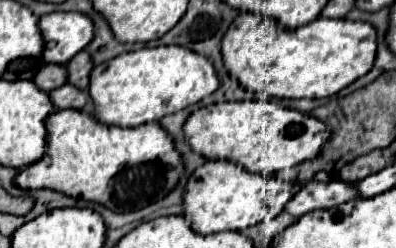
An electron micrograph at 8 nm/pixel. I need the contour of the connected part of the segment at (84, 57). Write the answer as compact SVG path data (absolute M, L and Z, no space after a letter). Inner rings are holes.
M83 50L79 56L75 56L75 58L67 64L67 70L69 70L69 84L81 86L81 90L87 90L87 86L89 86L89 76L91 76L91 70L93 70L89 52Z

